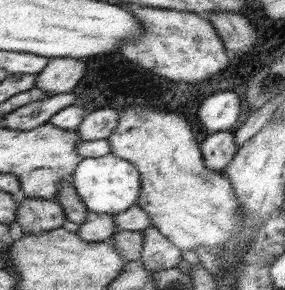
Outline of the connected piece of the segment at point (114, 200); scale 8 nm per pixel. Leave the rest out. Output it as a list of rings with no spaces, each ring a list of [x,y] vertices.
[[[111,153],[101,158],[84,158],[72,176],[71,184],[87,209],[97,214],[117,215],[126,212],[131,206],[139,204],[143,194],[143,178],[136,165]]]

